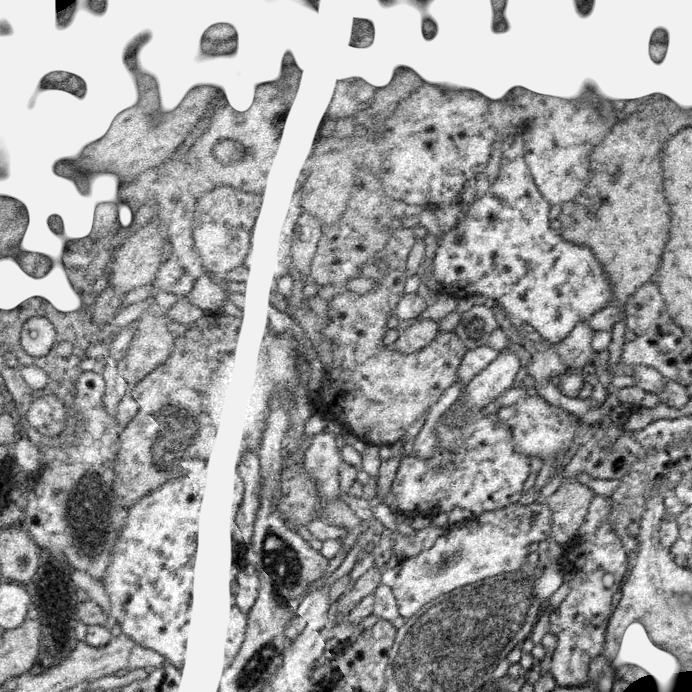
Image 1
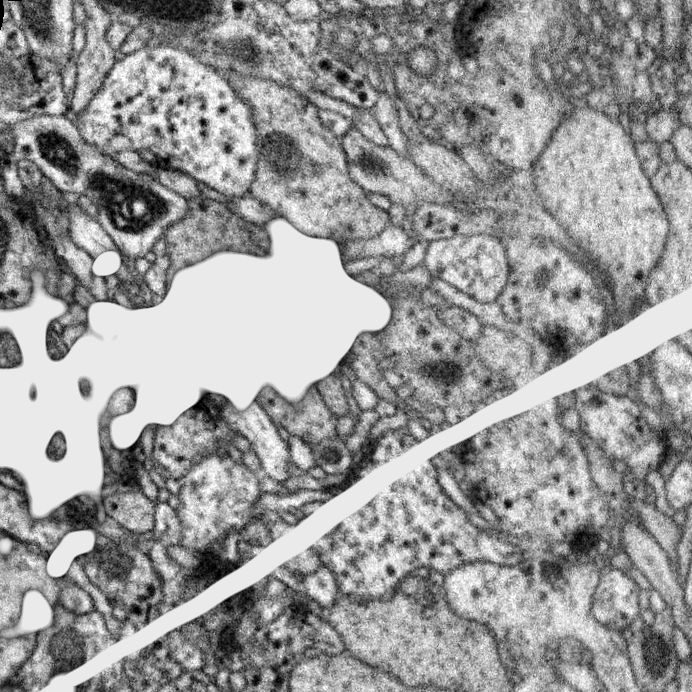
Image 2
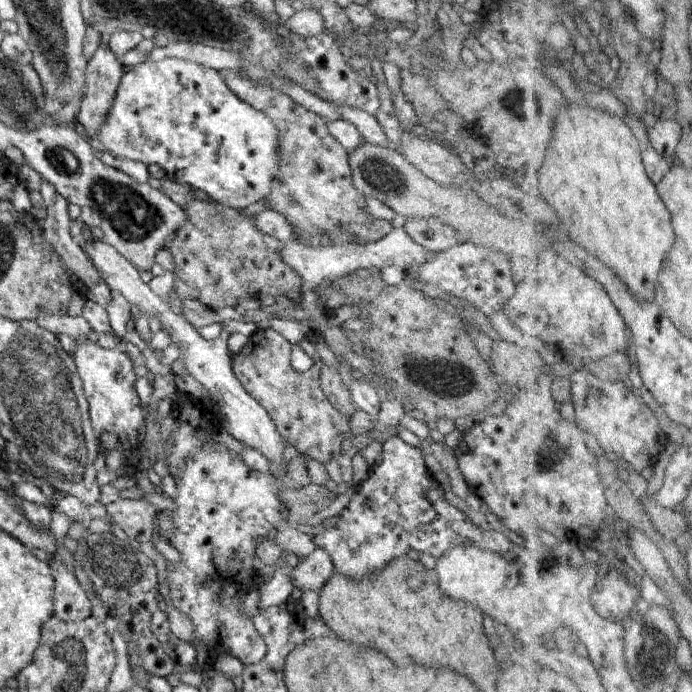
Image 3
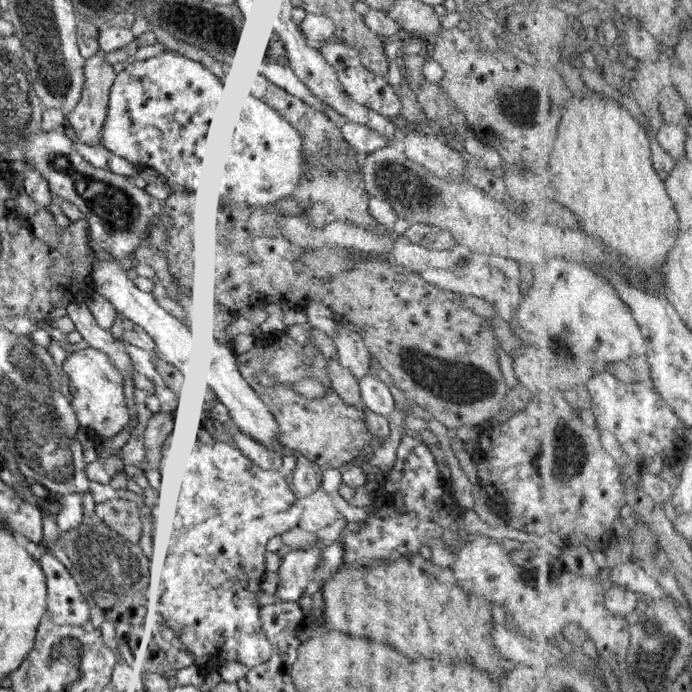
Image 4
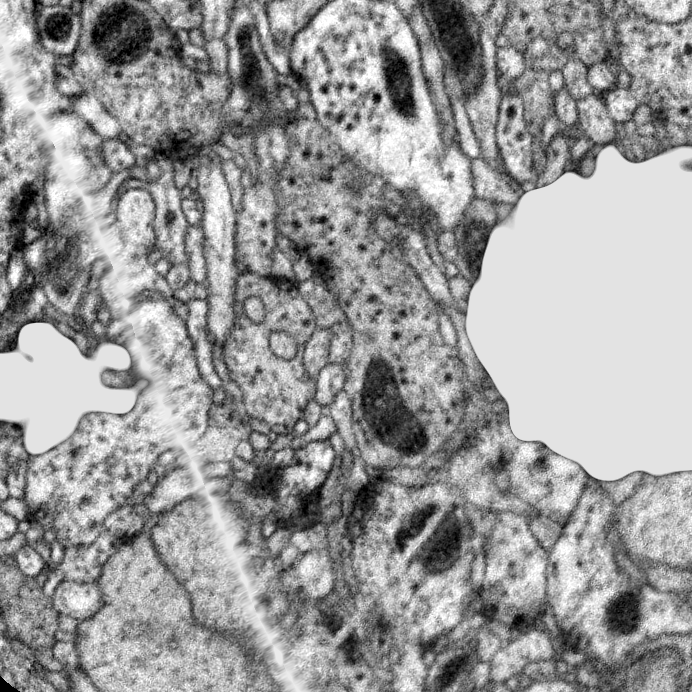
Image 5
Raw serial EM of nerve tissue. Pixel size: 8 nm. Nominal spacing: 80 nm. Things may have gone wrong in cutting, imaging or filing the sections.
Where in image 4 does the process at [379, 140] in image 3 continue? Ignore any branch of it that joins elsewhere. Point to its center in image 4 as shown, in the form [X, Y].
[305, 61]

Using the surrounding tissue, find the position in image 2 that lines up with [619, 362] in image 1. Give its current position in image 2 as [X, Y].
[278, 596]

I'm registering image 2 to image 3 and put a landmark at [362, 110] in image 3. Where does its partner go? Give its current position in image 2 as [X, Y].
[357, 102]

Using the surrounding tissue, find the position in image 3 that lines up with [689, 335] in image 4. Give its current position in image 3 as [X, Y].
[677, 333]

